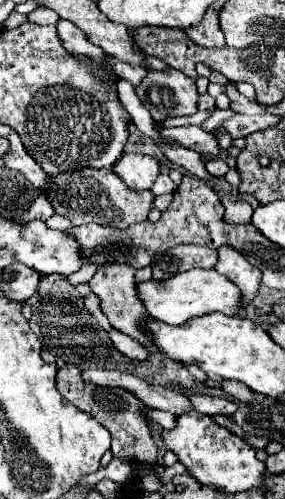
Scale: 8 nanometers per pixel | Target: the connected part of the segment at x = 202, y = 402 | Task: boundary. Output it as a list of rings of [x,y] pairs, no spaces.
[[[188,395],[192,407],[204,415],[232,415],[238,405],[232,403],[230,399],[220,399],[220,397],[210,397],[210,395]]]

